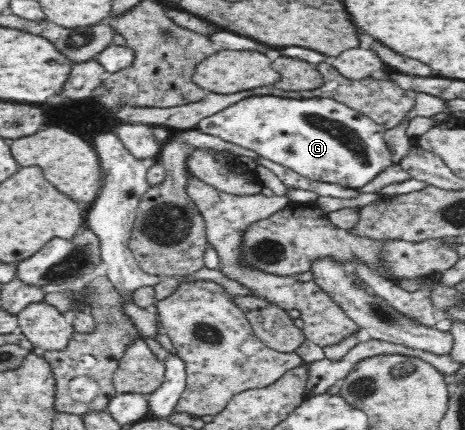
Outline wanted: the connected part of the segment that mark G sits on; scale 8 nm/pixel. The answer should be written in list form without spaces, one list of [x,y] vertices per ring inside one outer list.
[[[270,95],[253,96],[235,102],[231,107],[202,119],[197,128],[204,134],[217,136],[222,140],[254,151],[256,155],[263,156],[306,178],[339,184],[346,188],[359,190],[394,163],[392,152],[384,140],[384,132],[386,132],[384,126],[332,98],[296,100]]]

